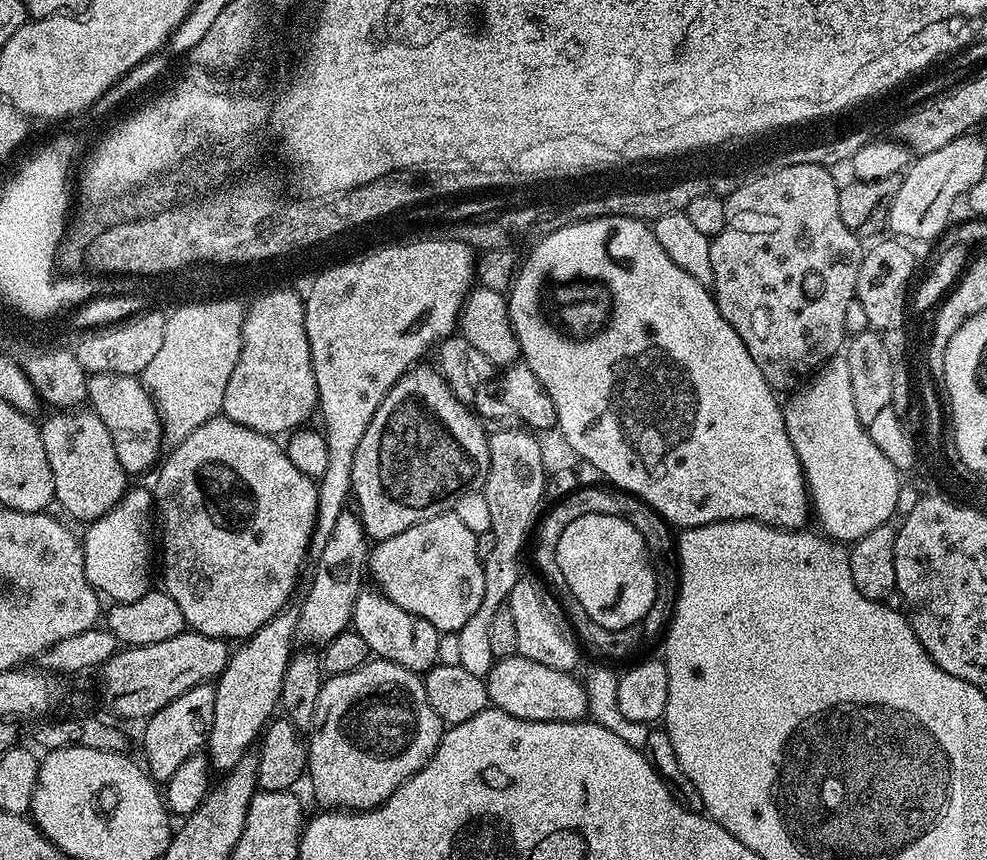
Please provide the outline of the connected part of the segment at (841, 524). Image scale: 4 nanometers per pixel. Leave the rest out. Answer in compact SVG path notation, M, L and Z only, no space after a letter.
M840 354L833 356L803 387L793 391L787 400L783 405L786 434L790 434L790 442L800 459L810 504L815 519L816 516L820 519L819 531L833 542L855 542L870 534L870 530L889 523L896 512L896 503L900 500L902 476L887 461L882 450L874 446L867 427L860 424L858 414L854 414L854 390L850 390L850 366L847 359Z

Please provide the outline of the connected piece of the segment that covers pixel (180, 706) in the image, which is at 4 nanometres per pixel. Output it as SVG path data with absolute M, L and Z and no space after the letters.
M211 683L200 684L148 717L143 725L144 752L148 755L146 768L153 780L167 782L186 758L197 755L207 745L214 722L215 694Z

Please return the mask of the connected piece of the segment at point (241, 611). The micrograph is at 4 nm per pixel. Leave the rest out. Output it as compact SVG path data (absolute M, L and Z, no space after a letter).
M223 415L207 420L198 430L194 430L175 445L176 448L159 465L160 477L154 487L154 508L158 513L158 532L164 535L164 584L163 591L178 602L178 610L182 610L184 623L191 631L201 632L210 638L227 640L229 642L244 642L252 637L260 627L266 626L276 615L289 607L288 599L296 588L296 579L300 576L300 567L304 558L309 555L308 544L311 542L311 532L315 528L316 511L318 510L319 490L317 481L311 476L302 474L294 462L290 462L287 451L276 445L277 441L271 436L263 436L261 432L250 430L246 426L236 424Z

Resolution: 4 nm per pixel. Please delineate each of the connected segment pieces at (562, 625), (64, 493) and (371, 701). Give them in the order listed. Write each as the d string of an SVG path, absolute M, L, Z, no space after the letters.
M521 575L520 580L514 582L514 590L510 590L506 601L506 607L510 610L510 618L514 618L514 627L518 634L518 653L530 658L530 662L542 662L542 666L572 672L580 660L581 645L578 643L576 629L568 621L561 601L556 601L548 593L551 592L549 585L545 584L543 579L533 576Z
M64 410L53 411L53 416L46 417L44 424L42 420L39 429L54 478L55 503L60 503L74 519L93 522L105 516L124 497L130 487L130 476L125 472L122 462L118 462L118 454L114 451L114 438L110 430L106 430L102 418L98 418L91 410L84 411L79 414L69 414Z
M369 659L358 670L341 676L328 676L321 683L316 703L316 723L311 729L312 741L306 744L307 779L312 779L316 800L328 810L368 812L385 804L397 790L422 770L438 750L446 726L434 714L426 698L423 679L389 660Z

